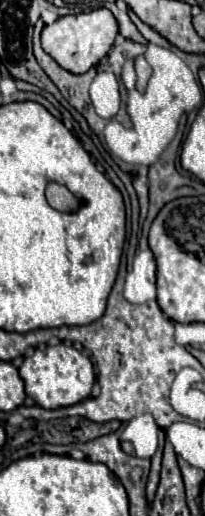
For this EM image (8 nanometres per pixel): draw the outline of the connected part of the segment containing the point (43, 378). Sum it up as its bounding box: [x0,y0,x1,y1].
[20,345,96,409]

